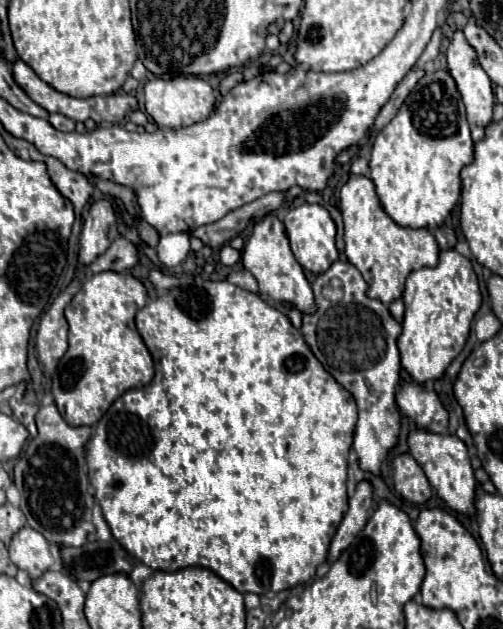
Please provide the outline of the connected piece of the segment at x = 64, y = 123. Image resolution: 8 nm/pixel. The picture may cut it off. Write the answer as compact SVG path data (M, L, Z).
M53 113L49 117L49 123L55 129L59 129L59 131L75 131L75 121L69 119L69 117L65 117L65 115L61 115L61 113Z

